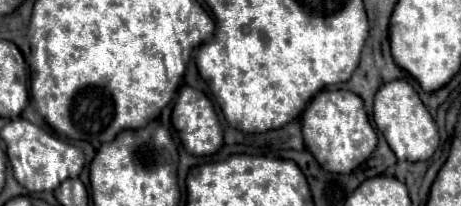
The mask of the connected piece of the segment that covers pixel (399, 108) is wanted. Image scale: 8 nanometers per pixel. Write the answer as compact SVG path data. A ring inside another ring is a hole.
M393 80L379 88L379 92L375 96L375 106L373 106L373 120L375 120L377 128L383 132L389 148L395 152L395 156L399 160L401 158L405 158L409 162L429 160L435 154L435 150L439 148L437 126L431 118L431 114L427 112L427 108L423 106L423 102L419 100L419 94L405 80Z

